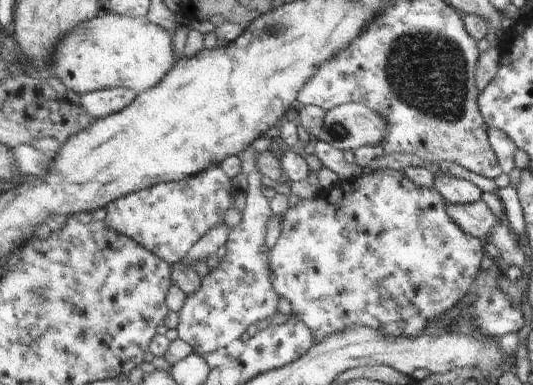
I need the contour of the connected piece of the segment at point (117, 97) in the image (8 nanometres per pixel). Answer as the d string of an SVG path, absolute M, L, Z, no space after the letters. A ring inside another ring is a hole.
M106 88L87 94L79 98L84 109L94 117L105 118L115 113L120 113L134 103L138 92L128 88Z

